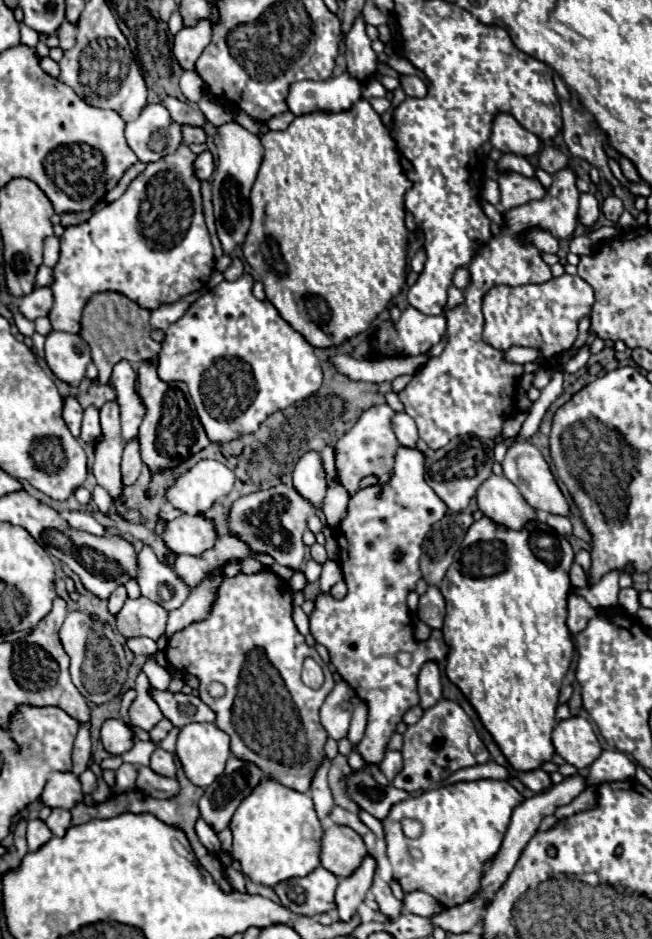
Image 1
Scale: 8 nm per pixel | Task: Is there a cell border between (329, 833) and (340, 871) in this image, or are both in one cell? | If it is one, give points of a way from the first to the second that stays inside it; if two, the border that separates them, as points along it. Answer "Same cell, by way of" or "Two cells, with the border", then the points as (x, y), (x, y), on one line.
Same cell, by way of (339, 852)

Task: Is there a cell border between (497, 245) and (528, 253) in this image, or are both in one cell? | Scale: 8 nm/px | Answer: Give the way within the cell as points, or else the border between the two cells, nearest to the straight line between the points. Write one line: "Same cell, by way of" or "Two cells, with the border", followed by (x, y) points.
Same cell, by way of (502, 254), (515, 249)

